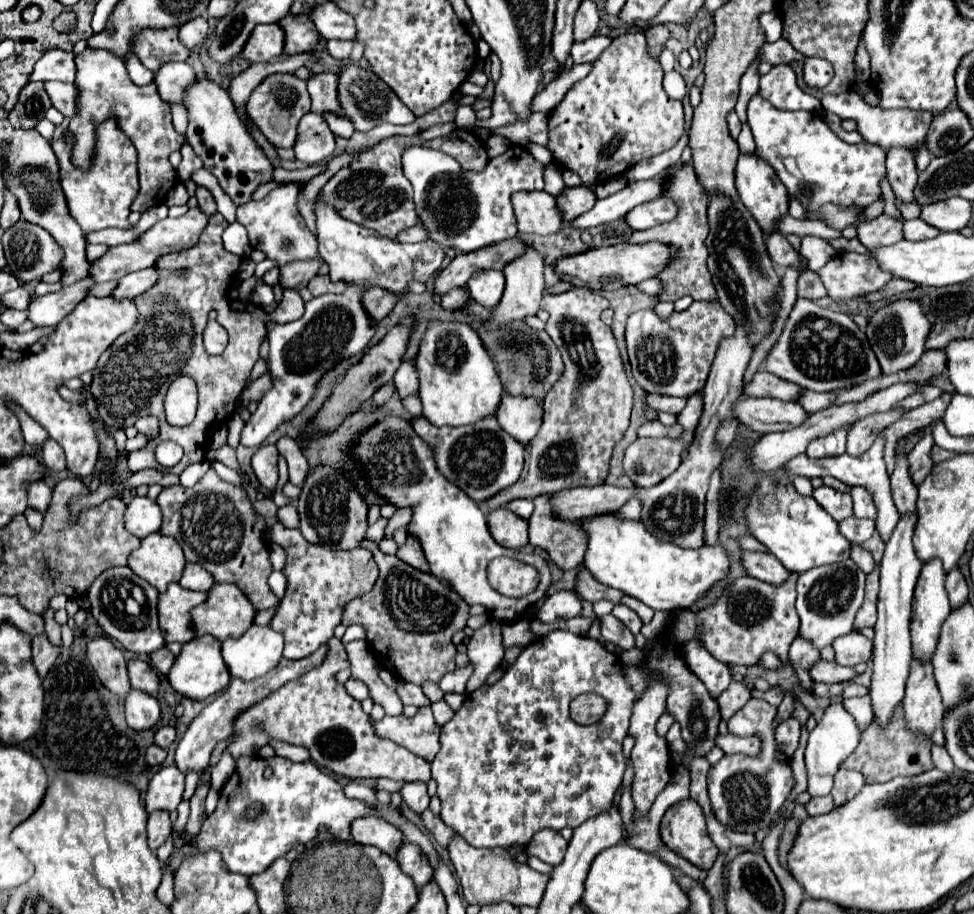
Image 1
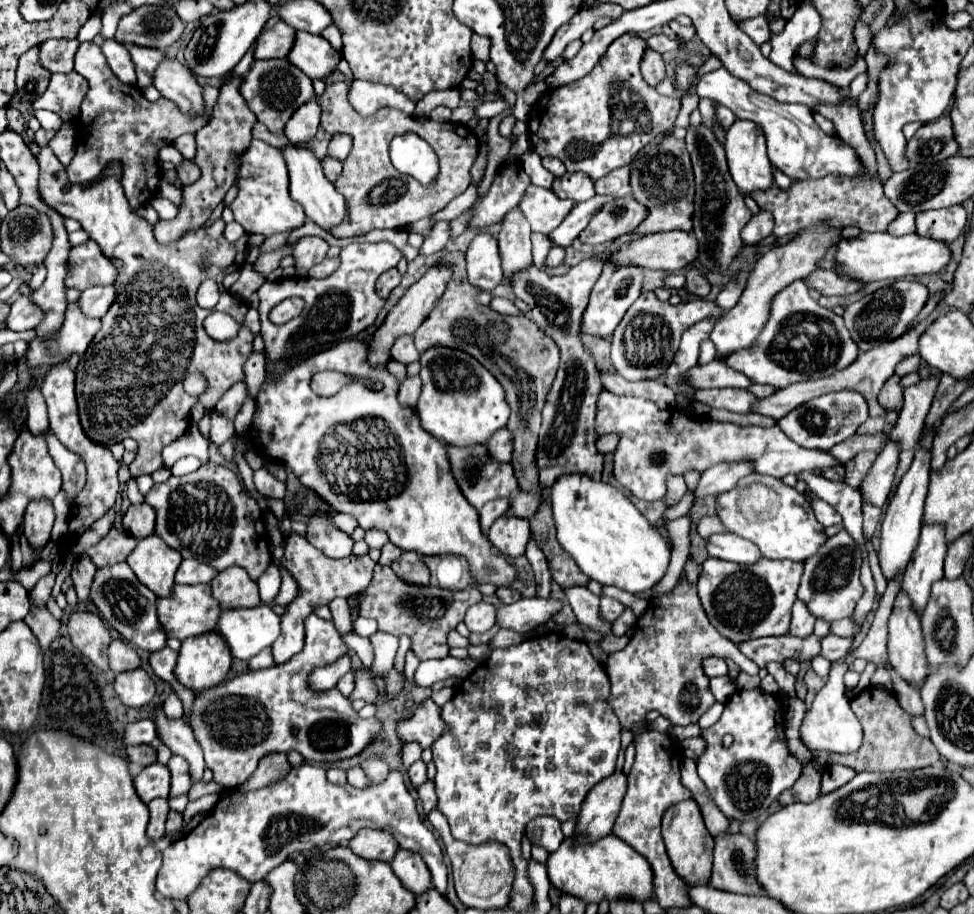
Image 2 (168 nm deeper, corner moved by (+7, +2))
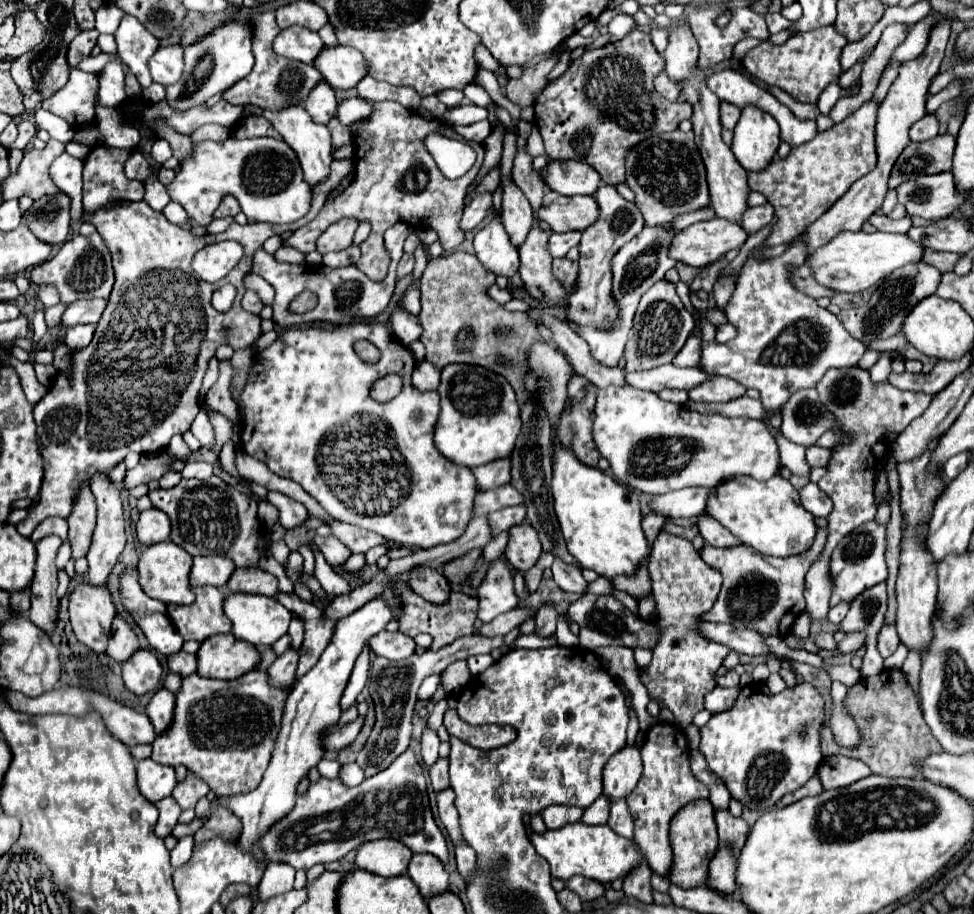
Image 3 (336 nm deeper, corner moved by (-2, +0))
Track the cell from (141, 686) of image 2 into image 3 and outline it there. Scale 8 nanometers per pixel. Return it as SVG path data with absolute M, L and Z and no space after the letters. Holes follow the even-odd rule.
M139 650L133 660L125 660L123 682L133 694L143 696L159 686L161 672L163 670L157 656L151 650Z

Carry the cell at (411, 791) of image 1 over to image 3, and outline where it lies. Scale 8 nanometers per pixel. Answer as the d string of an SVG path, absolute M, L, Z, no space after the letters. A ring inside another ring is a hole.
M425 728L425 730L423 730L423 740L421 740L421 758L423 758L423 764L425 764L427 768L431 768L431 766L437 762L437 758L439 758L437 748L439 748L439 738L437 738L437 734Z

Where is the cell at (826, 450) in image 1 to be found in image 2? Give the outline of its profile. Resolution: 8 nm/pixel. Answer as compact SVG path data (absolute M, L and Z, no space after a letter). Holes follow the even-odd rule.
M836 392L836 394L824 394L820 398L814 398L812 402L806 402L804 406L798 406L796 410L788 412L784 418L778 420L780 430L796 442L802 448L818 448L818 450L828 450L838 442L844 442L850 438L856 428L868 418L868 404L862 394L856 392Z

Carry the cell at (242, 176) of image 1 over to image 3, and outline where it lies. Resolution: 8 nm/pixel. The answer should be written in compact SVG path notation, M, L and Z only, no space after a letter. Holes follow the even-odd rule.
M161 46L149 60L151 78L163 86L171 86L181 80L183 74L183 48L181 46Z

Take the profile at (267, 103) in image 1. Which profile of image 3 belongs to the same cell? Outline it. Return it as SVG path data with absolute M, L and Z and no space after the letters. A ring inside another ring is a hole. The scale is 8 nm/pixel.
M263 12L255 18L251 18L253 24L253 54L255 54L255 66L249 72L249 76L245 76L243 80L239 80L237 84L233 84L229 90L225 90L223 98L231 104L255 104L263 110L271 110L271 112L279 112L283 108L289 106L299 106L305 102L305 98L309 96L309 92L321 82L321 74L317 72L315 66L297 62L297 60L289 60L289 58L281 58L271 50L273 38L279 34L277 22L275 22L275 14Z

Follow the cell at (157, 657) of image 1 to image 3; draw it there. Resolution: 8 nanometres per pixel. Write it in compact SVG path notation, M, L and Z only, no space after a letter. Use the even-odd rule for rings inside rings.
M175 652L167 658L169 664L169 672L179 674L181 678L191 676L197 670L197 662L195 662L195 654L187 654L187 652Z

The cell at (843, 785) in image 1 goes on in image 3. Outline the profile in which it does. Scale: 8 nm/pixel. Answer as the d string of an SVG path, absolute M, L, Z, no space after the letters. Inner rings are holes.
M847 756L825 758L819 766L819 778L821 778L821 784L825 790L849 786L869 774L871 774L871 770L865 764L861 764L861 760L853 760Z

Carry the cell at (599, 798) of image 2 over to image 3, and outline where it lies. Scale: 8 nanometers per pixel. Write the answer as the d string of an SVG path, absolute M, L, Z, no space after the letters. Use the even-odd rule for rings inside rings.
M625 746L621 752L617 752L617 756L611 756L609 764L605 766L603 772L603 796L613 804L621 798L627 798L633 788L637 786L641 778L641 756L639 756L639 748L637 746Z

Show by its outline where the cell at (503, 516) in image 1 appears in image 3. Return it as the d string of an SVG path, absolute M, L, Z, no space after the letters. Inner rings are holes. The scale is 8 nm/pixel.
M517 524L509 528L509 542L505 548L505 558L517 570L529 570L541 556L541 542L537 532L529 524Z

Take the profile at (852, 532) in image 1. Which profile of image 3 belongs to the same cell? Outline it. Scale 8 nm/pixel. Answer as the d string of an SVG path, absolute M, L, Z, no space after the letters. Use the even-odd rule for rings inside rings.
M809 482L799 492L799 496L801 496L801 506L805 506L805 510L809 510L817 518L827 518L833 510L833 502L829 500L829 496L825 496L825 492L821 492L819 486L813 482Z

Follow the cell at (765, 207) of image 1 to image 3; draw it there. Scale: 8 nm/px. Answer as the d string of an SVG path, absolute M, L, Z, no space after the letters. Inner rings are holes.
M757 106L743 108L731 144L739 164L747 172L761 172L771 164L779 144L779 124L773 120L773 116Z

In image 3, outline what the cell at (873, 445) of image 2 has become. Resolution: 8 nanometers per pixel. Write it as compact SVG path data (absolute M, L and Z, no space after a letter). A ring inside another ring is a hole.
M813 446L807 450L807 462L809 466L827 466L829 458L831 458L833 450L831 448L821 448L821 446Z

